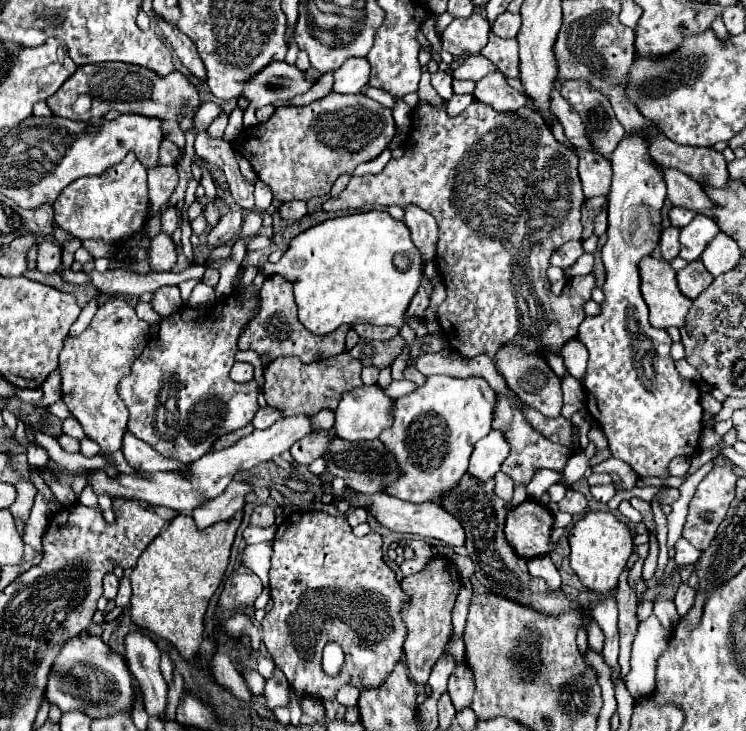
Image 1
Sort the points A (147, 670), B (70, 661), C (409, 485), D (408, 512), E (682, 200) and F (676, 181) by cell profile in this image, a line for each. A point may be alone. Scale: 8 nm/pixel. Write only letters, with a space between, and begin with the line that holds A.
A
B
C
D
E F

